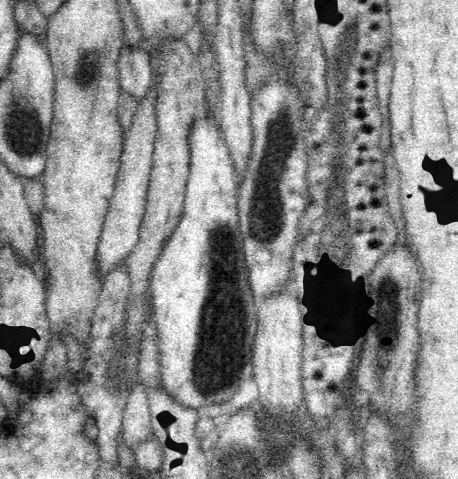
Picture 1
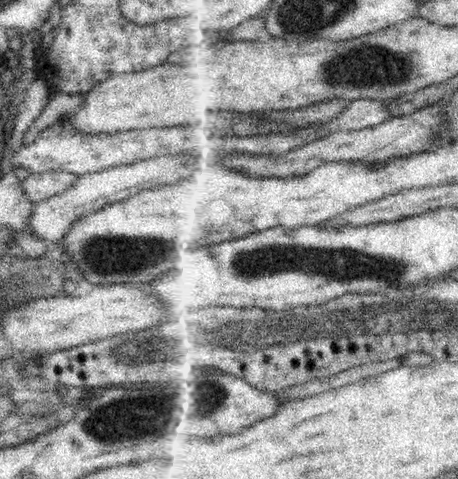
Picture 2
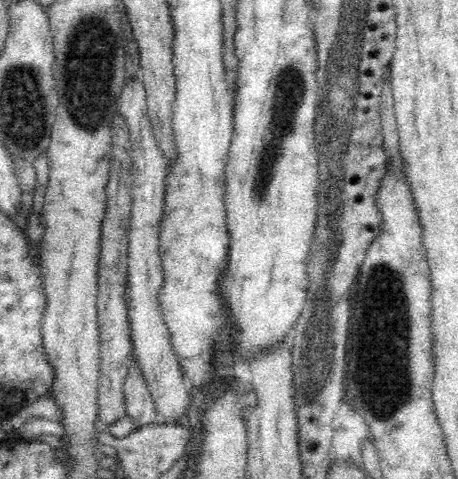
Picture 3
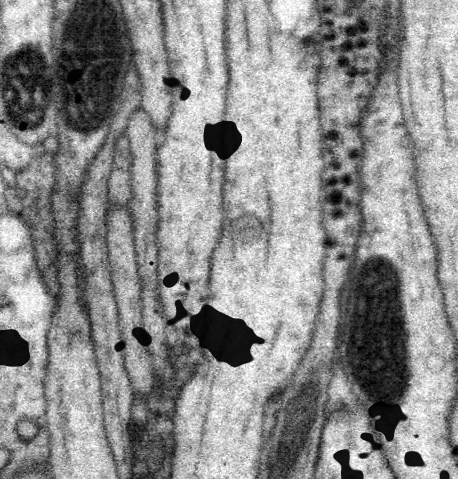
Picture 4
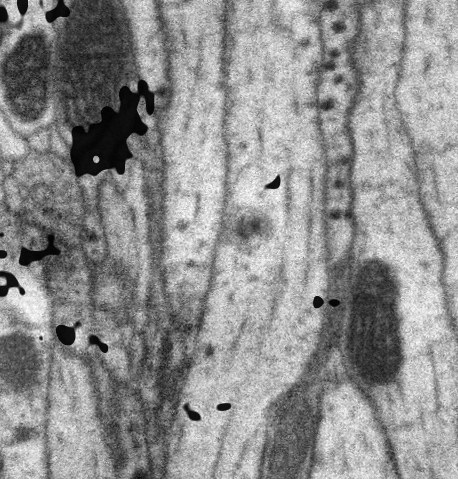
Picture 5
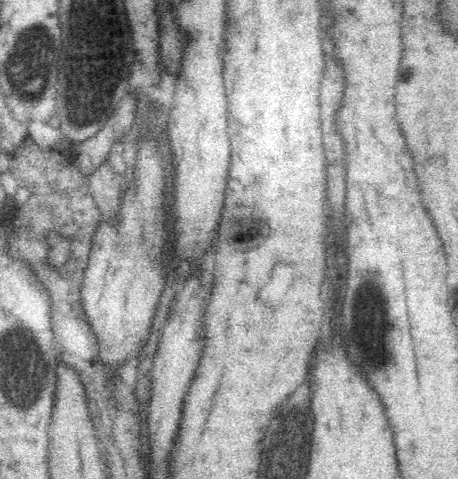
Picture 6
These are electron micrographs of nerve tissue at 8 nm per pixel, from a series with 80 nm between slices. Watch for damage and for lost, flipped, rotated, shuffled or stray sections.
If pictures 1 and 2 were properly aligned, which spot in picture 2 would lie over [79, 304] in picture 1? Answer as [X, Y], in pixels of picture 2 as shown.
[139, 109]

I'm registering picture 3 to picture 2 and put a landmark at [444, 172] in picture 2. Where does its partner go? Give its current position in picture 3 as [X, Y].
[205, 17]

